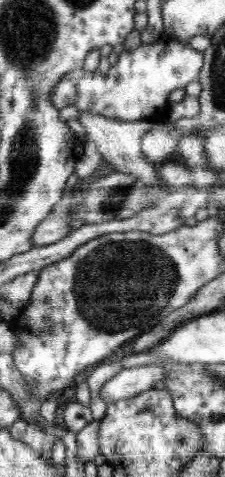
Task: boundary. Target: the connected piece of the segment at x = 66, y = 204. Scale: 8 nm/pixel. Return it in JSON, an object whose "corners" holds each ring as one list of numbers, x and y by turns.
{"corners":[[74,188,63,196,52,212,34,228,34,234,32,234,34,245,40,246,58,242,70,232,72,202,74,202]]}

